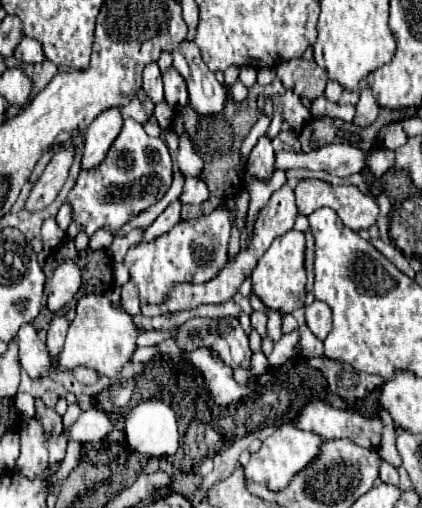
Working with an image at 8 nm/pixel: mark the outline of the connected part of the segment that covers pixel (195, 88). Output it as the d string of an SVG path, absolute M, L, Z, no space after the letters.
M182 41L174 51L174 69L184 77L188 85L190 105L202 113L220 113L226 103L226 87L216 81L214 73L202 61L202 55L194 41Z

